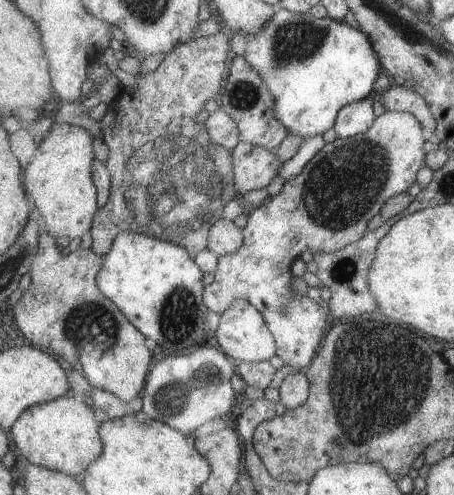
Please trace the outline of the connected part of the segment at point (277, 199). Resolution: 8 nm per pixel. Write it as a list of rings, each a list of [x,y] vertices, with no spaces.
[[[384,111],[376,116],[375,124],[365,132],[352,137],[338,137],[327,143],[311,162],[305,166],[297,178],[288,180],[278,195],[267,198],[247,216],[247,224],[242,229],[244,245],[239,252],[220,257],[213,283],[206,287],[203,302],[209,310],[219,315],[237,299],[245,299],[256,306],[268,322],[276,336],[276,354],[288,365],[299,368],[301,372],[309,368],[322,346],[323,338],[329,328],[329,310],[317,304],[315,294],[298,295],[294,293],[291,266],[305,250],[319,253],[340,251],[346,246],[361,240],[369,230],[371,218],[381,214],[385,203],[393,196],[407,192],[415,180],[417,172],[426,164],[425,141],[427,130],[421,121],[405,111]]]

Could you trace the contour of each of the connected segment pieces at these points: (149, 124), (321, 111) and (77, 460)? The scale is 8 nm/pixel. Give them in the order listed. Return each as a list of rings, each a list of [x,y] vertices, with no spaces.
[[[216,32],[208,37],[199,37],[187,43],[179,45],[165,56],[161,64],[152,72],[139,74],[135,76],[138,79],[137,86],[123,87],[123,91],[115,102],[107,106],[107,112],[103,116],[103,132],[104,141],[110,148],[110,157],[106,162],[107,168],[112,174],[111,200],[97,211],[95,220],[93,221],[92,229],[90,230],[93,241],[91,248],[102,257],[105,257],[108,252],[111,252],[112,246],[116,238],[125,231],[136,231],[141,234],[152,235],[153,238],[168,240],[172,243],[184,246],[195,259],[196,256],[209,246],[209,234],[212,233],[212,228],[217,224],[217,221],[223,219],[223,208],[229,204],[229,200],[233,200],[237,196],[236,178],[234,170],[234,156],[231,149],[218,145],[209,134],[206,124],[199,123],[195,120],[195,116],[203,110],[211,98],[218,100],[227,77],[227,60],[229,60],[229,49],[231,48],[230,39],[223,32]]]
[[[278,7],[278,11],[258,33],[249,33],[243,53],[269,85],[276,102],[276,115],[290,133],[303,136],[323,134],[334,128],[340,110],[348,104],[373,96],[373,84],[379,76],[382,62],[374,49],[369,35],[359,27],[329,16],[313,18],[310,13],[295,14],[293,11]]]
[[[64,396],[29,407],[12,426],[11,435],[22,458],[48,469],[77,476],[84,474],[104,451],[100,435],[101,423],[91,405],[78,396]]]

